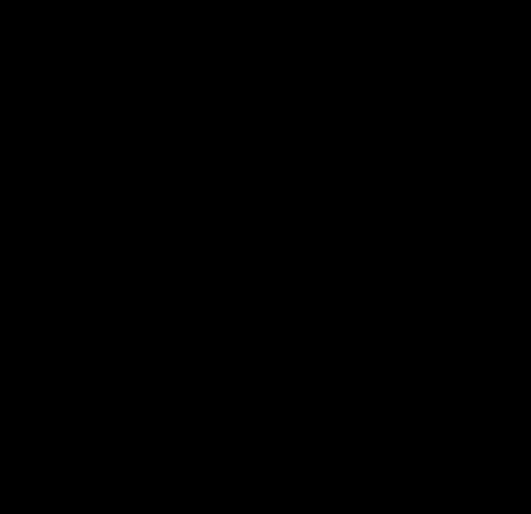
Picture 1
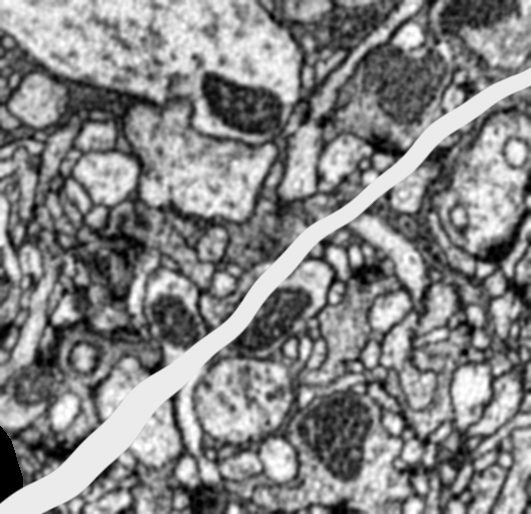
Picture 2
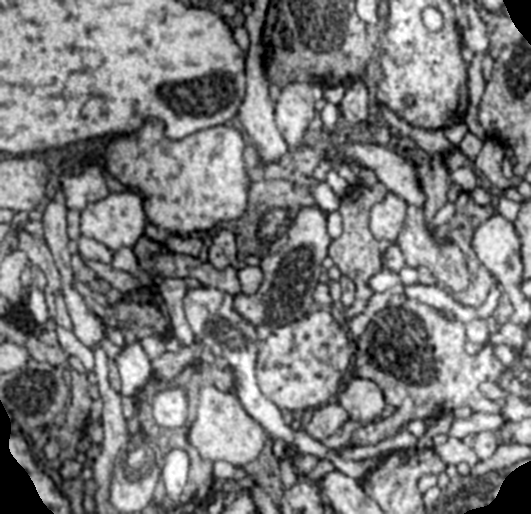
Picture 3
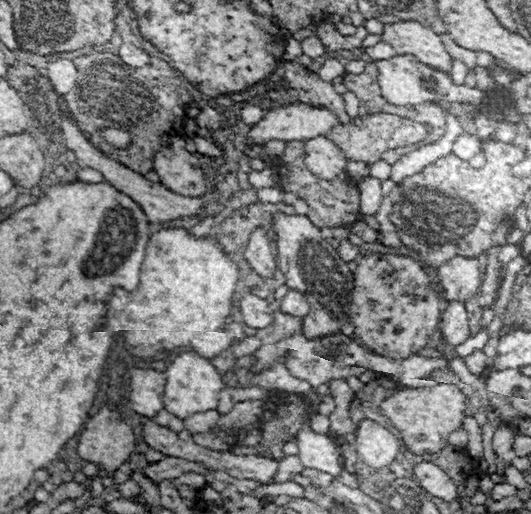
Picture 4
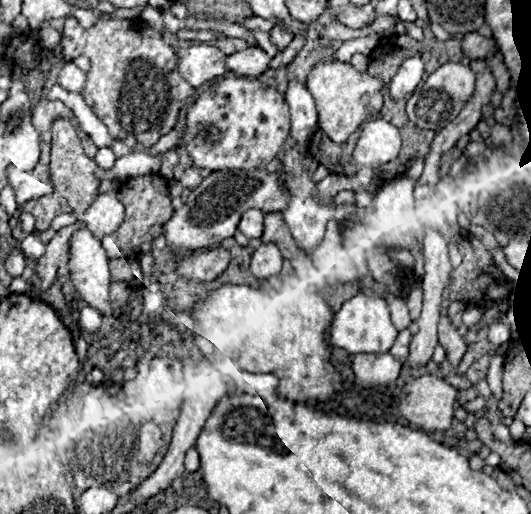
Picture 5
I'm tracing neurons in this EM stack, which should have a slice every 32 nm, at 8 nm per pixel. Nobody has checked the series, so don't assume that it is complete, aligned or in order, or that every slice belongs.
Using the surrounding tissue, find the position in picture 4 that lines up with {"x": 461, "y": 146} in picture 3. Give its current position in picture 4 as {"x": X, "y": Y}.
{"x": 305, "y": 54}

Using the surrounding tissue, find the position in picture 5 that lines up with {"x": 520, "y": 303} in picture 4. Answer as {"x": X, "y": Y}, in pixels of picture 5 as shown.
{"x": 218, "y": 1}

